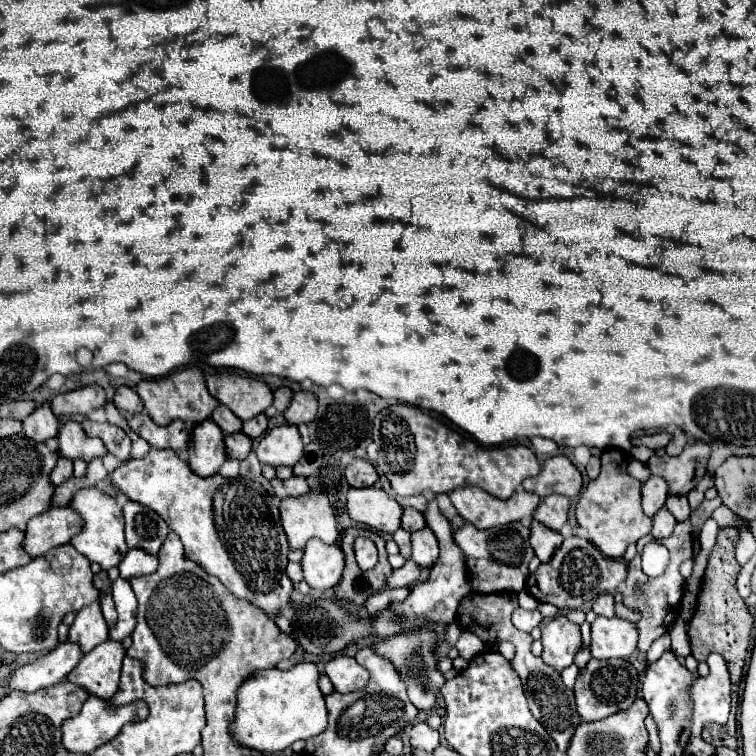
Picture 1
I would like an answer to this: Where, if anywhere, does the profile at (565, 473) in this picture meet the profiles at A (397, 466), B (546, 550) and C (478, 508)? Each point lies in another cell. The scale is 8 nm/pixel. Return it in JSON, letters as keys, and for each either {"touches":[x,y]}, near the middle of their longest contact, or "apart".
{"A":{"touches":[531,476]},"B":"apart","C":{"touches":[531,491]}}

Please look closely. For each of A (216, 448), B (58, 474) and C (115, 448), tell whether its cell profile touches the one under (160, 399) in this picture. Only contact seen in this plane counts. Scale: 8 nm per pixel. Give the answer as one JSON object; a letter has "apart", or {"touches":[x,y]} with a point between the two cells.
{"A":{"touches":[201,421]},"B":"apart","C":"apart"}

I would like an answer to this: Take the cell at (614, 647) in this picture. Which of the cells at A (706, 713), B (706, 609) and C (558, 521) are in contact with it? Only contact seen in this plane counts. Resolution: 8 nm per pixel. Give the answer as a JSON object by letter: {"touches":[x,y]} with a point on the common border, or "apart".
{"A":"apart","B":"apart","C":"apart"}

